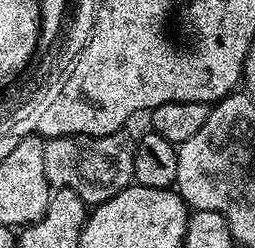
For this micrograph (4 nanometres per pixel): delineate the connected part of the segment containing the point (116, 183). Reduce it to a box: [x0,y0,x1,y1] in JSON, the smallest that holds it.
[43,132,134,204]

